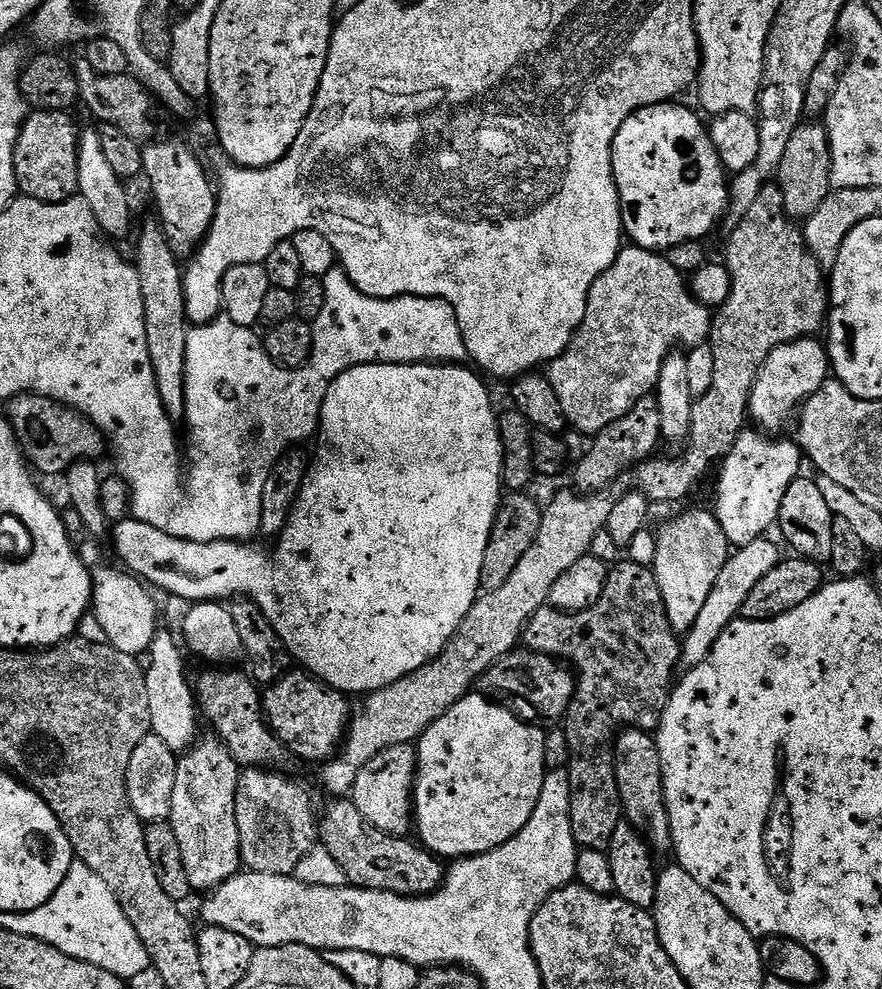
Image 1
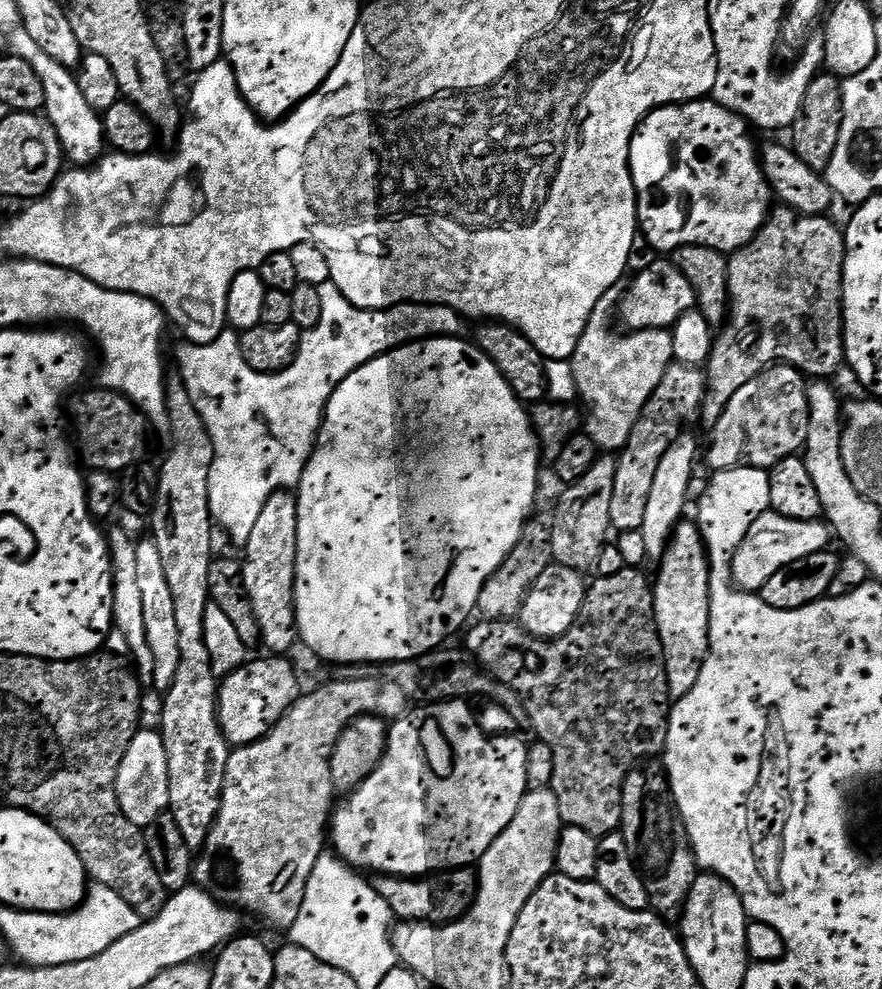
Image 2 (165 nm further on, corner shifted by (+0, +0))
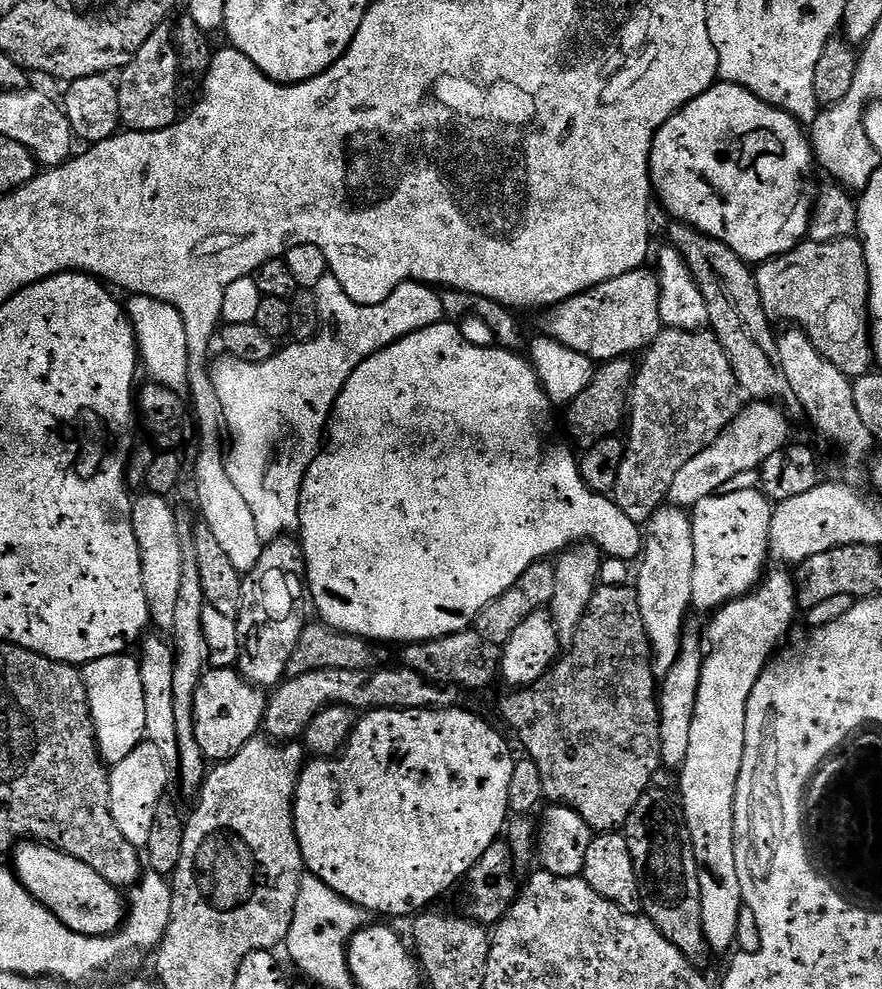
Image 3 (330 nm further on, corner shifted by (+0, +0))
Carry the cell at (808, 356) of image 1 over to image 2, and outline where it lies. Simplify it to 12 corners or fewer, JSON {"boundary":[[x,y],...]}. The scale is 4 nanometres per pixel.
{"boundary":[[805,373],[746,382],[711,429],[708,464],[770,470],[808,437]]}

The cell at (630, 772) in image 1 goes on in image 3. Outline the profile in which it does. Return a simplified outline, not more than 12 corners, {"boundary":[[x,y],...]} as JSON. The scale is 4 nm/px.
{"boundary":[[659,786],[622,834],[643,915],[707,969],[696,855],[684,810]]}

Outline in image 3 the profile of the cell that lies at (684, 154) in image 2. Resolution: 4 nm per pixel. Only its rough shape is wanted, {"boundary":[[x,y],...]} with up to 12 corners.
{"boundary":[[717,82],[656,131],[655,199],[749,265],[804,243],[810,136]]}

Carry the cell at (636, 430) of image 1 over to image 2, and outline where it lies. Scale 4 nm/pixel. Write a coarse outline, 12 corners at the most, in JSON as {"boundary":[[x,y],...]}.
{"boundary":[[617,457],[563,489],[552,558],[587,573],[604,556]]}

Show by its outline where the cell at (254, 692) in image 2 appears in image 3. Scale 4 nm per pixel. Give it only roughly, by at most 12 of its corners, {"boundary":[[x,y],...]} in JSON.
{"boundary":[[235,667],[205,671],[194,738],[234,758],[263,729],[265,689]]}

